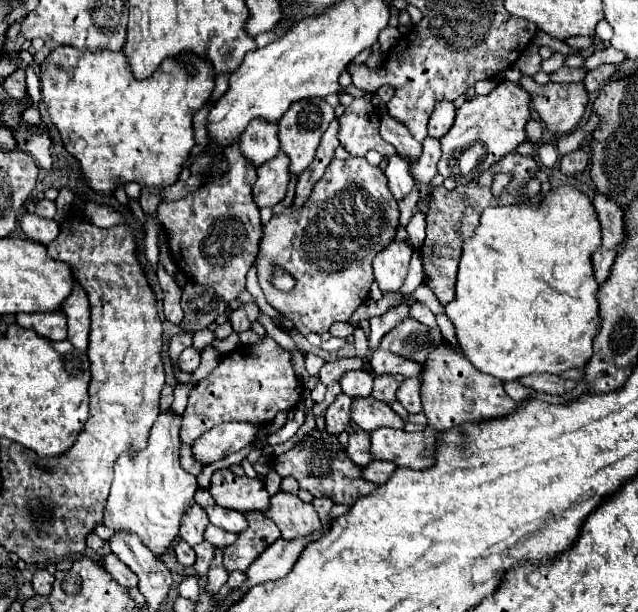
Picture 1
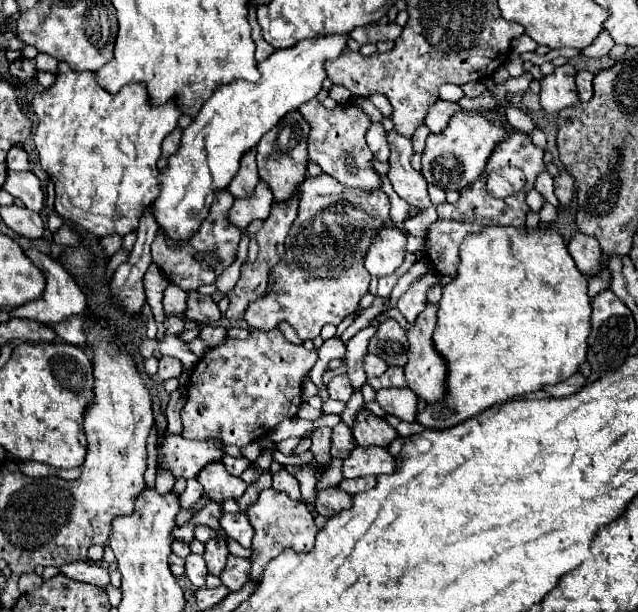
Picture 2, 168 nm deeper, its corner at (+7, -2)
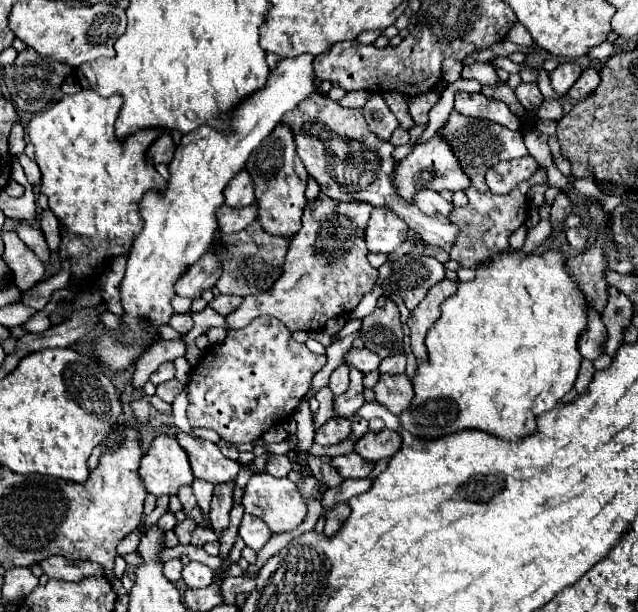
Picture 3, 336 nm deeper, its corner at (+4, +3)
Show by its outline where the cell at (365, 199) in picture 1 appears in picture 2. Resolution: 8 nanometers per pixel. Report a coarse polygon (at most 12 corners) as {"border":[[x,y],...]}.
{"border":[[327,173],[243,319],[301,341],[369,291],[389,197]]}

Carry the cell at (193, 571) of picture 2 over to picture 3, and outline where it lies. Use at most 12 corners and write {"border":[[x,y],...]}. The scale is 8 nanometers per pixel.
{"border":[[190,562],[182,570],[188,588],[212,584],[214,572],[200,562]]}

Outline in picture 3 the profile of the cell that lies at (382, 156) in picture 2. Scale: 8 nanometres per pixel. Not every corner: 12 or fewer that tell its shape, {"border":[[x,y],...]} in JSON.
{"border":[[374,92],[362,114],[376,136],[390,140],[398,128],[384,96]]}

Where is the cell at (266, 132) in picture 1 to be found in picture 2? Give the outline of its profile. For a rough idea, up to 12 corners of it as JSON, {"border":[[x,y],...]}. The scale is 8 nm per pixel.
{"border":[[257,151],[243,155],[229,183],[235,197],[247,197],[259,183]]}

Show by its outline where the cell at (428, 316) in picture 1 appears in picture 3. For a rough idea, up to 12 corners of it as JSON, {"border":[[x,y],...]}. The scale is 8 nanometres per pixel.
{"border":[[414,248],[378,268],[372,294],[396,294],[408,310],[444,278],[444,266]]}

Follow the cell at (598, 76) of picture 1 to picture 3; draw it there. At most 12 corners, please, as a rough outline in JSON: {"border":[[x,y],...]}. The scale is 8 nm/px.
{"border":[[586,68],[570,88],[574,100],[590,96],[600,82],[594,68]]}

